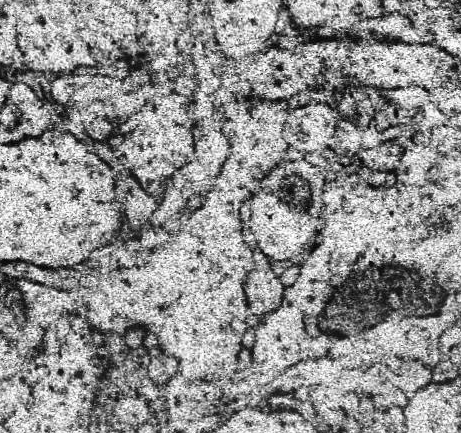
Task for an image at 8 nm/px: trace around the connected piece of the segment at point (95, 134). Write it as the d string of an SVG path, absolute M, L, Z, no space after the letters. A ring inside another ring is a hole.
M94 119L90 125L88 125L88 131L86 131L86 135L92 139L92 141L104 141L104 139L108 139L108 135L110 135L110 121L106 121L106 119Z

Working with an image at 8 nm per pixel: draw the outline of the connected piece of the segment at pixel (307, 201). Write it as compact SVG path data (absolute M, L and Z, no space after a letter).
M282 161L262 181L262 187L252 195L252 215L248 231L256 239L258 249L274 261L290 261L308 243L322 213L322 171L302 161Z

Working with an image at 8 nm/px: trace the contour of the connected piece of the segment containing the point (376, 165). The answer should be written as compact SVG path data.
M382 143L374 149L360 149L356 153L356 157L370 169L376 169L376 171L394 171L398 167L398 157L392 157L390 155L390 145L388 143Z

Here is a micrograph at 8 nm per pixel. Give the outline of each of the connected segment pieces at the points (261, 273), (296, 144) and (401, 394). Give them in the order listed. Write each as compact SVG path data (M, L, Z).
M268 269L252 271L244 281L248 309L256 317L274 311L282 301L282 291L284 291L284 285Z
M308 103L288 113L284 141L300 153L320 153L336 133L336 123L322 103Z
M380 355L378 361L362 373L362 391L368 393L380 411L388 411L390 407L404 407L416 393L430 381L430 369L422 361L404 359L396 355Z

